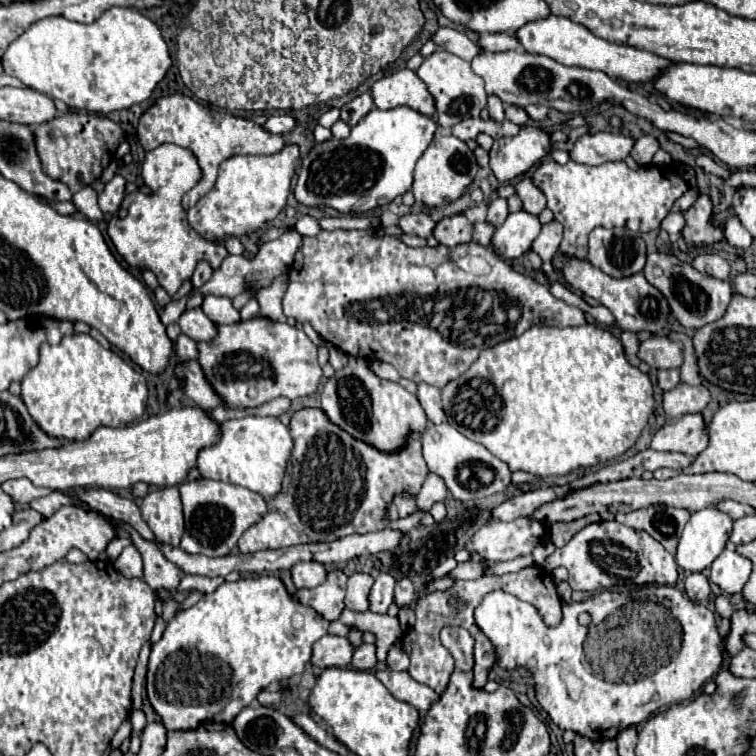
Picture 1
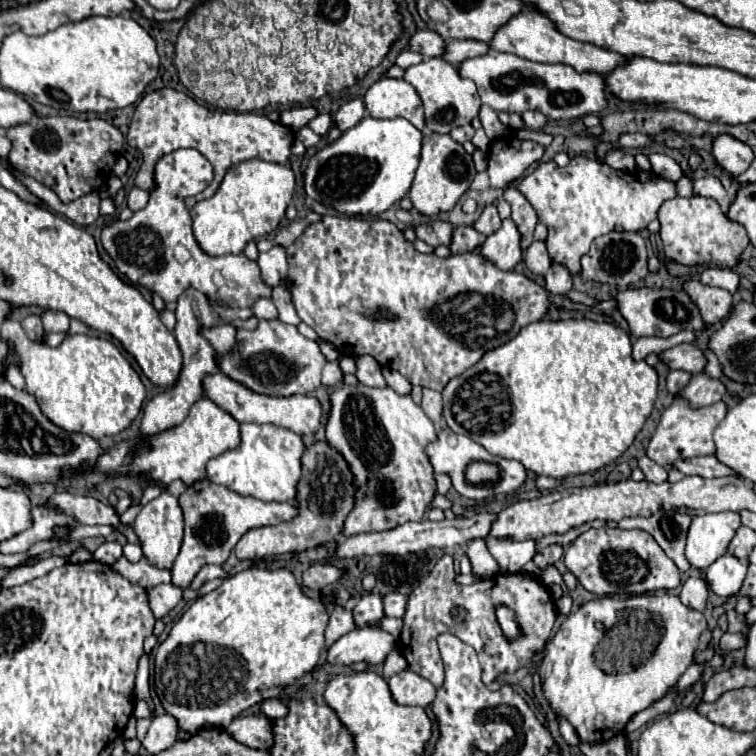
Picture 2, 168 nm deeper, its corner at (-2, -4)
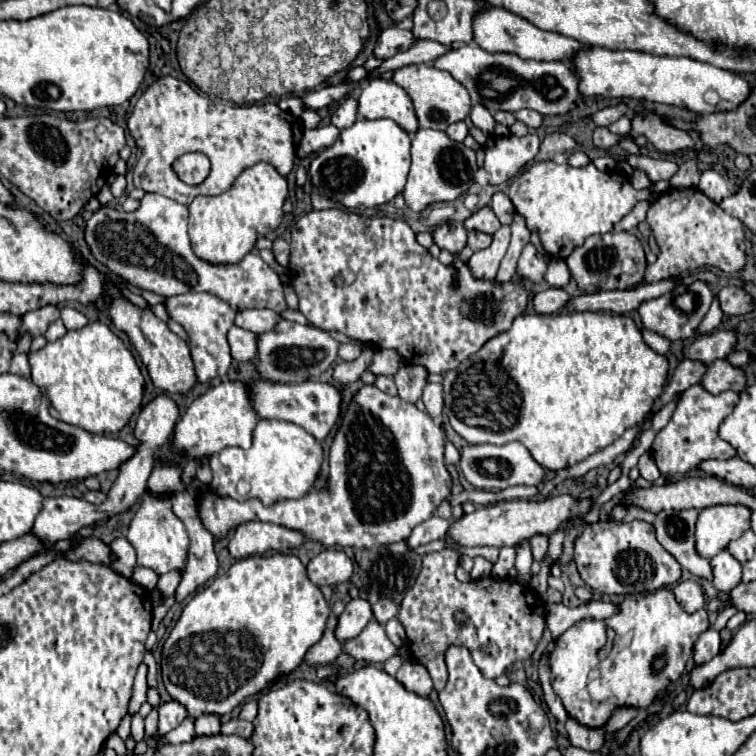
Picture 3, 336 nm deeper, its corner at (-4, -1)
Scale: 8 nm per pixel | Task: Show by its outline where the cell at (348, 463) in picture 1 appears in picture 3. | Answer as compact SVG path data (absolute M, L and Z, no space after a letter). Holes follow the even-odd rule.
M248 521L234 529L228 551L234 559L244 559L250 555L264 555L268 551L288 551L298 547L304 535L274 523Z

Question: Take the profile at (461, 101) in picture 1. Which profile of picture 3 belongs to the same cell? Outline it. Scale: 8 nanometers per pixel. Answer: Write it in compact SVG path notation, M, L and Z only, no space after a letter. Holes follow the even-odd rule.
M430 63L402 67L396 73L392 73L392 81L396 85L400 85L408 93L408 97L412 99L420 127L444 131L450 123L464 121L468 115L468 109L472 107L464 85L460 85L450 73L444 73L440 69L432 69Z

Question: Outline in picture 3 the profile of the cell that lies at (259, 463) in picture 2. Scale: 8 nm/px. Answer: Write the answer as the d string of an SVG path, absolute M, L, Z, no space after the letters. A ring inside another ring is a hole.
M260 419L254 429L254 441L250 449L240 447L224 447L214 453L210 459L212 481L210 489L220 497L232 497L236 501L244 501L250 497L260 499L266 507L282 501L282 499L300 499L304 497L316 483L322 467L322 443L314 439L300 425L278 419ZM240 481L250 483L250 491L240 495L236 491Z

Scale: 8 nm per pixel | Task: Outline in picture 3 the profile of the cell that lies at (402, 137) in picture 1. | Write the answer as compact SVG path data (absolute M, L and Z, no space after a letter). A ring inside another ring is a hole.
M358 119L352 127L342 129L340 137L334 145L320 151L316 159L310 163L310 179L312 185L318 189L320 195L342 203L348 209L364 209L364 207L376 207L382 203L388 203L404 189L404 181L408 177L408 165L410 165L410 135L400 129L394 121L388 119Z

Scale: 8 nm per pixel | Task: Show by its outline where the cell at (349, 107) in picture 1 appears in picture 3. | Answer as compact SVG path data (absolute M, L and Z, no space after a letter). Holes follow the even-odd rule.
M346 97L340 103L340 107L332 113L332 125L336 125L338 129L350 127L356 121L356 115L358 115L356 107L358 107L358 101L354 97Z

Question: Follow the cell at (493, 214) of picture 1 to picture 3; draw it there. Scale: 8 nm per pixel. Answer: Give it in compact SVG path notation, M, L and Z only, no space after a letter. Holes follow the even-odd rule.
M482 207L480 211L472 213L466 221L464 221L468 231L482 231L482 233L496 233L500 229L500 221L496 219L494 211L490 207Z

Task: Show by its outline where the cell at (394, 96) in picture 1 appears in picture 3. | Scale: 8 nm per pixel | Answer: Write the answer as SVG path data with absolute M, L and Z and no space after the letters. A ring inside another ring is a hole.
M372 79L358 97L358 115L364 119L392 119L406 133L416 133L418 121L404 89L386 79Z

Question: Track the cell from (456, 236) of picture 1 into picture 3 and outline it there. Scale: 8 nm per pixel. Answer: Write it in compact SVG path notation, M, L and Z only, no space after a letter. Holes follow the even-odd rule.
M470 231L468 233L468 247L472 251L486 249L490 243L492 243L492 235L488 235L488 233L480 233L480 231Z

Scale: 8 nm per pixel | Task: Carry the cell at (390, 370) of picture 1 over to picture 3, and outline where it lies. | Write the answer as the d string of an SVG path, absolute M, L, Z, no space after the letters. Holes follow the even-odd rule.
M418 365L400 367L398 373L394 375L400 399L404 399L408 403L416 403L422 395L422 389L428 383L426 377L428 377L428 371L424 367L418 367Z

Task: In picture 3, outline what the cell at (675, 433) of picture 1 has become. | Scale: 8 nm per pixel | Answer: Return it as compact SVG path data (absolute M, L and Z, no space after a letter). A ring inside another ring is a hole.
M692 385L686 389L678 401L678 407L664 429L658 431L650 455L654 457L658 469L668 479L676 475L690 473L698 469L698 465L706 459L730 459L736 457L736 449L718 437L718 427L726 415L732 413L738 403L738 395L734 391L724 391L718 395L708 393L702 385Z

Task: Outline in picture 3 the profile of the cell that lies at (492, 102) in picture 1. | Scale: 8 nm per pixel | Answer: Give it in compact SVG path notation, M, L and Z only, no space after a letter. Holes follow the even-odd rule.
M474 105L470 111L470 119L474 123L474 127L478 127L484 135L492 135L494 133L494 117L488 109L484 109L484 105Z

